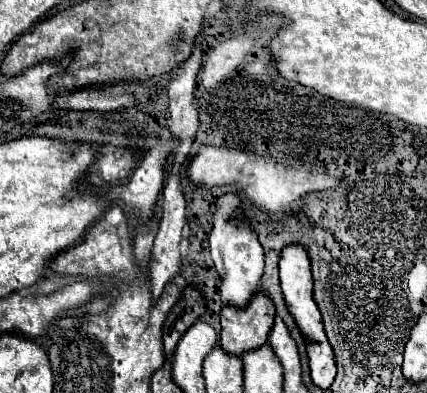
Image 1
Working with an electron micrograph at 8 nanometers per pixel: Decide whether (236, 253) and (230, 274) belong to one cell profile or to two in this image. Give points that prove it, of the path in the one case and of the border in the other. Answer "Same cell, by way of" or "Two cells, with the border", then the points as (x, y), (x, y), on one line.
Same cell, by way of (232, 262)

